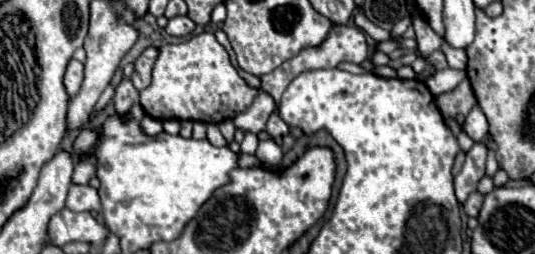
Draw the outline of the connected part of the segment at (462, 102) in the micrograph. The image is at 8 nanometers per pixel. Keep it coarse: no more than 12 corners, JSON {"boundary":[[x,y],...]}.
{"boundary":[[469,80],[437,96],[443,116],[467,114],[475,104]]}

